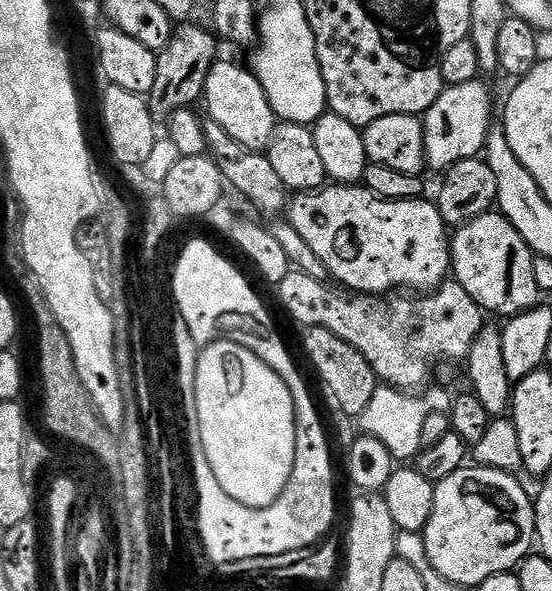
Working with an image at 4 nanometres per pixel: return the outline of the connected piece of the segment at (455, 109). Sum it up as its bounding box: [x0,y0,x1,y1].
[424,79,494,171]

